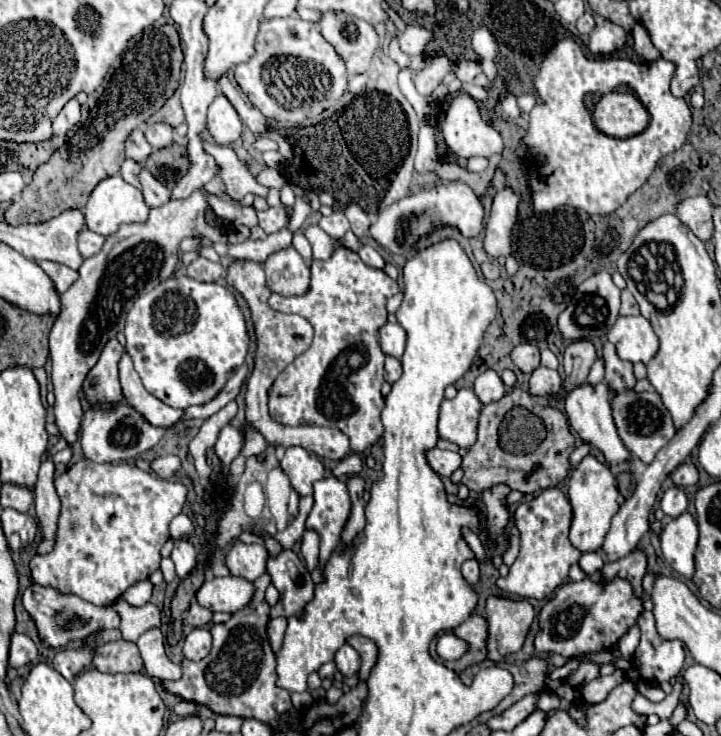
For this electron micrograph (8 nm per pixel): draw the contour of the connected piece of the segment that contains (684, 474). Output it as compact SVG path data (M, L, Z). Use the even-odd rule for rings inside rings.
M682 463L672 475L672 481L674 481L674 485L678 485L678 487L686 487L686 485L696 485L698 481L700 481L700 475L698 475L698 469L696 469L696 465L692 465L692 463Z

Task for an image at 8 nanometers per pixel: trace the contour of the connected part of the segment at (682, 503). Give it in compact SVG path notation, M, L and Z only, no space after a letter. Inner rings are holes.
M670 487L670 489L664 491L664 495L662 495L662 499L660 499L660 509L662 509L666 515L678 517L678 515L682 515L682 513L686 511L686 507L688 507L688 499L686 499L686 495L684 495L682 489Z

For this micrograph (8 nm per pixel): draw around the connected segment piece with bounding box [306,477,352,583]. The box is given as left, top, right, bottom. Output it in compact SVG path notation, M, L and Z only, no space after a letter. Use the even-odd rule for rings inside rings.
M326 477L314 483L314 507L306 519L306 529L312 529L320 535L320 565L312 573L316 583L322 581L322 565L340 545L340 535L348 523L350 509L352 503L344 481Z

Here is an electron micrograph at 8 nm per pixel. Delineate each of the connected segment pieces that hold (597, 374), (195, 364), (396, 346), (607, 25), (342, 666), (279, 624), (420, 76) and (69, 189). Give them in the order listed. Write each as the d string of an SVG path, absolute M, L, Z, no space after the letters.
M598 357L598 359L594 361L594 365L592 365L592 369L590 369L588 383L590 383L590 385L596 385L596 383L600 383L602 379L604 379L604 361L602 361L602 357Z
M170 277L150 293L142 295L126 317L124 335L124 347L132 355L134 369L138 371L144 387L154 397L176 409L200 405L216 397L228 377L244 363L250 343L244 315L236 305L232 289L220 283L200 283L192 277Z
M386 323L380 329L380 345L386 355L402 357L406 345L406 331L398 323Z
M604 21L602 25L596 25L596 29L590 33L588 49L594 55L610 55L622 49L624 43L626 43L626 31L620 25L614 25L612 21Z
M344 643L344 645L338 649L338 653L336 653L336 657L334 657L334 663L336 663L338 671L340 671L344 677L352 677L352 675L356 675L358 669L360 669L360 657L358 657L358 653L356 653L348 643Z
M284 617L270 619L270 623L268 623L268 639L270 639L270 645L272 645L274 653L276 653L276 651L280 649L280 645L282 645L284 631L286 631L286 619L284 619Z
M436 57L428 67L424 67L422 71L416 73L414 77L414 85L418 89L418 93L422 95L432 95L432 91L442 83L444 75L452 71L450 59L448 57Z
M160 27L150 29L134 43L134 47L126 49L122 65L114 71L96 107L90 109L88 121L36 169L34 179L24 187L22 197L4 211L4 221L8 225L40 223L50 221L66 209L82 209L94 185L98 185L102 177L110 177L120 171L120 165L126 159L124 141L128 133L156 113L176 91L182 59L180 43L174 43Z

